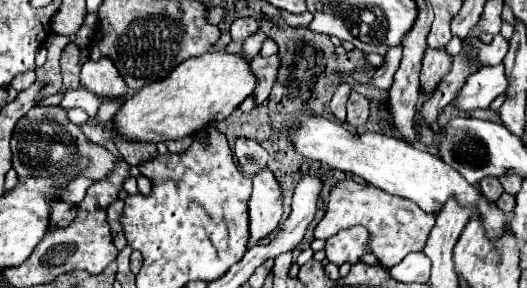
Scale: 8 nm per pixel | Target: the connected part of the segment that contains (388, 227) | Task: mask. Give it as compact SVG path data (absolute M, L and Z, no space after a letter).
M345 179L331 187L329 207L325 211L325 217L315 227L315 239L329 239L339 229L353 225L365 225L371 231L373 255L381 261L381 265L393 267L407 253L421 251L425 247L429 231L435 225L435 215L421 211L421 207L417 207L413 201L405 197L389 195L369 183L357 183L353 179Z

